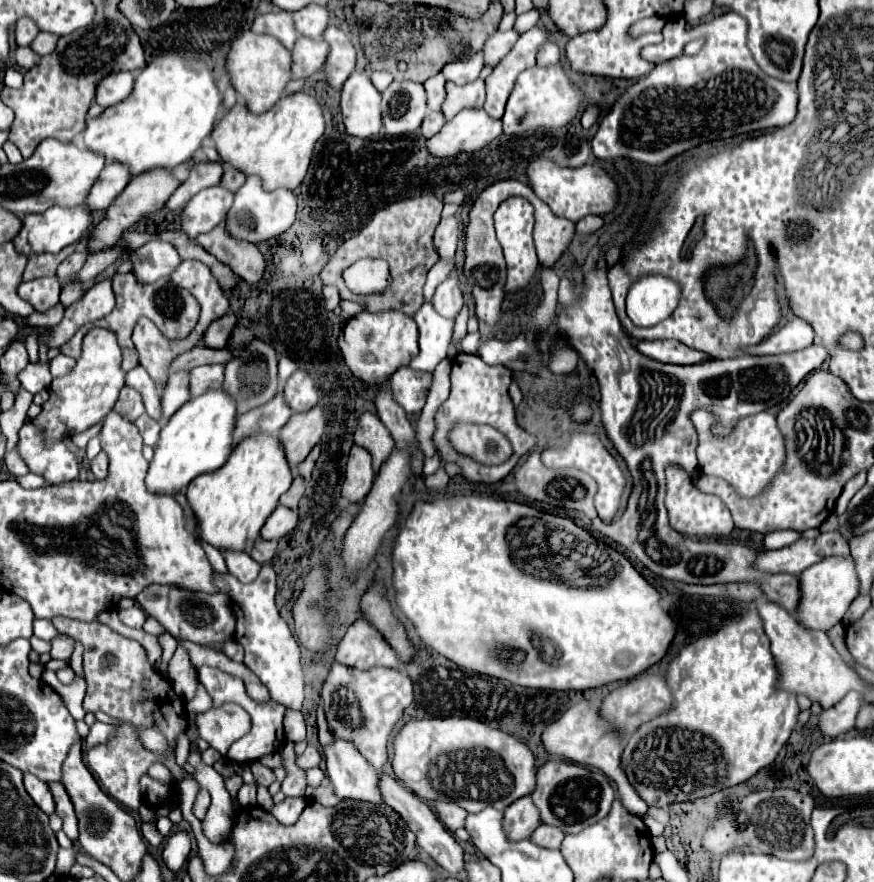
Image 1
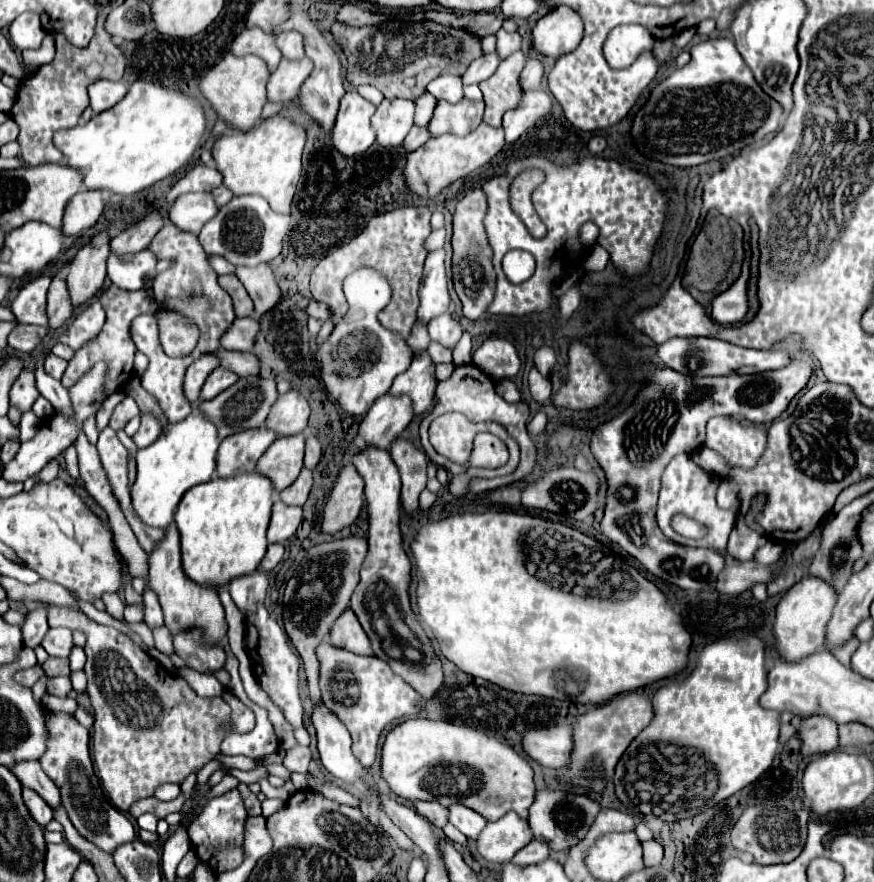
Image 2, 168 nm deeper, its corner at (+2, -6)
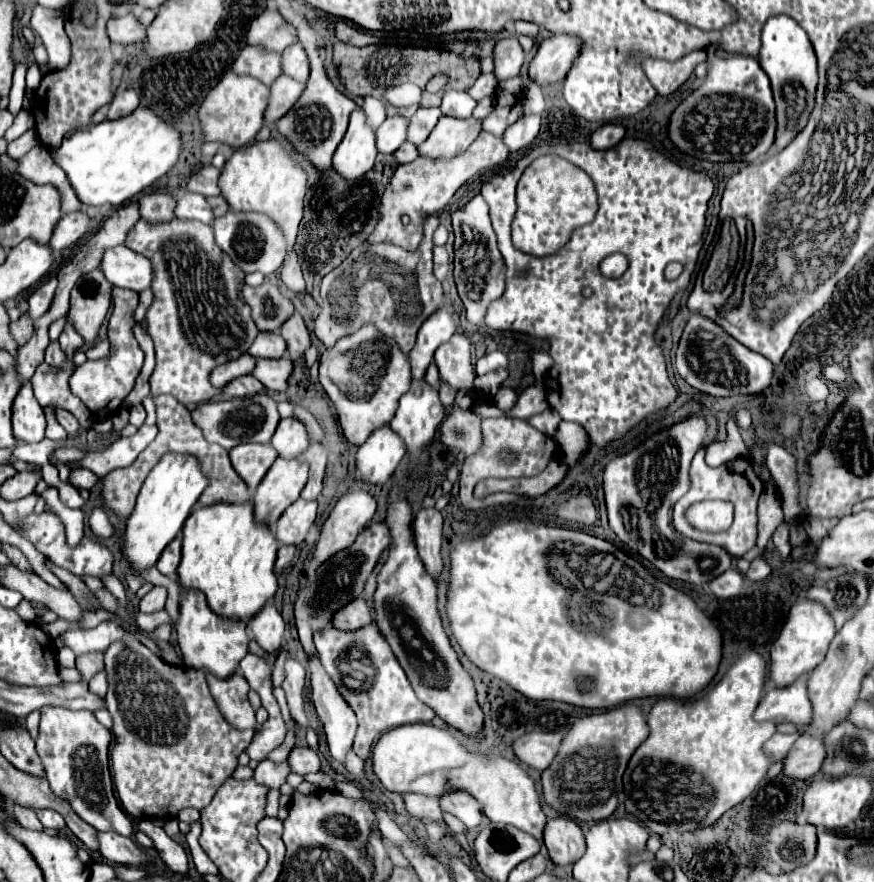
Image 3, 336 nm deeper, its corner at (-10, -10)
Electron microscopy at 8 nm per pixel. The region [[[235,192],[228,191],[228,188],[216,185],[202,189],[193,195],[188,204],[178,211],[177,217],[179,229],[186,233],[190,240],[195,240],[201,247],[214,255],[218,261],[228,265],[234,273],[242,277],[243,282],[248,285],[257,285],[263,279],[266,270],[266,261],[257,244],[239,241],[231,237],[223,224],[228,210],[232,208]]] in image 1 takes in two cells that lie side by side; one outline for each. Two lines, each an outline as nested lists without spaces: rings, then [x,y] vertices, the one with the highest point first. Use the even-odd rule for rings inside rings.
[[[216,185],[202,189],[193,195],[188,204],[178,211],[179,229],[190,240],[195,240],[201,233],[208,233],[216,225],[221,225],[228,210],[232,208],[235,192]]]
[[[216,225],[208,233],[195,239],[201,247],[214,255],[218,261],[228,265],[248,285],[257,285],[263,279],[266,261],[257,244],[239,241],[231,237],[225,225]]]

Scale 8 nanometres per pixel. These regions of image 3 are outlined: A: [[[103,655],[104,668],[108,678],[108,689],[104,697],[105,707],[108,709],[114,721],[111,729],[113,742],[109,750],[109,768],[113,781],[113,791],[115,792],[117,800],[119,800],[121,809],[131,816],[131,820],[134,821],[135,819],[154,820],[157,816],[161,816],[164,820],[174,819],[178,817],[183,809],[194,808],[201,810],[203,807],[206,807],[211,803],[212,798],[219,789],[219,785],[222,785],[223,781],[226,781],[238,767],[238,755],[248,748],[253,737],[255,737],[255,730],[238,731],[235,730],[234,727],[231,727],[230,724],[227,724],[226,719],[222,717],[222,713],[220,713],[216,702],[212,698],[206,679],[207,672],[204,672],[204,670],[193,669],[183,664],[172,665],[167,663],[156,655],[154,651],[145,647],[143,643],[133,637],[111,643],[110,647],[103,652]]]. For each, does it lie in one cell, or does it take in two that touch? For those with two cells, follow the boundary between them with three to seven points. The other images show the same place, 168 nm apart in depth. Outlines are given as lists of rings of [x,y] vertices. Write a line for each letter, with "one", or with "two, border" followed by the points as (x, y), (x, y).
A: one

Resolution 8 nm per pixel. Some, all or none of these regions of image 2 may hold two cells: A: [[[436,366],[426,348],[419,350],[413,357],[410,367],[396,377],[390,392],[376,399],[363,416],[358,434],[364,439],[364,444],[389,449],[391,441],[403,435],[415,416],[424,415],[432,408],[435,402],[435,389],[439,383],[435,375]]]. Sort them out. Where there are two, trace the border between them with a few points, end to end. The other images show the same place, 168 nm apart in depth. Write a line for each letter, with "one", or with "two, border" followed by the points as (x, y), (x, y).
A: two, border (388, 392), (404, 393), (412, 401), (416, 415)

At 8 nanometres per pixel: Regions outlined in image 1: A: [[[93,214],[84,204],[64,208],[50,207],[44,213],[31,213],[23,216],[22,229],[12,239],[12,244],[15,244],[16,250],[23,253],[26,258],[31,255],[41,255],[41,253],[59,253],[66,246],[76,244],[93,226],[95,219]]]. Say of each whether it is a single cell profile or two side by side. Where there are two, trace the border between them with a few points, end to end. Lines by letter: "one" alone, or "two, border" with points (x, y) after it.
A: one

